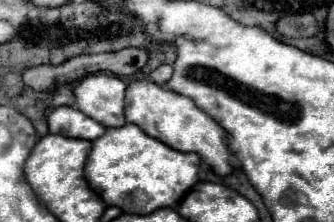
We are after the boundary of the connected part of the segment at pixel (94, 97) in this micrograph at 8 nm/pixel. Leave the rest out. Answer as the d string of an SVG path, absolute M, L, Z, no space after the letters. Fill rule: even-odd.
M110 73L86 75L74 89L78 109L104 127L124 127L126 87L126 81Z

